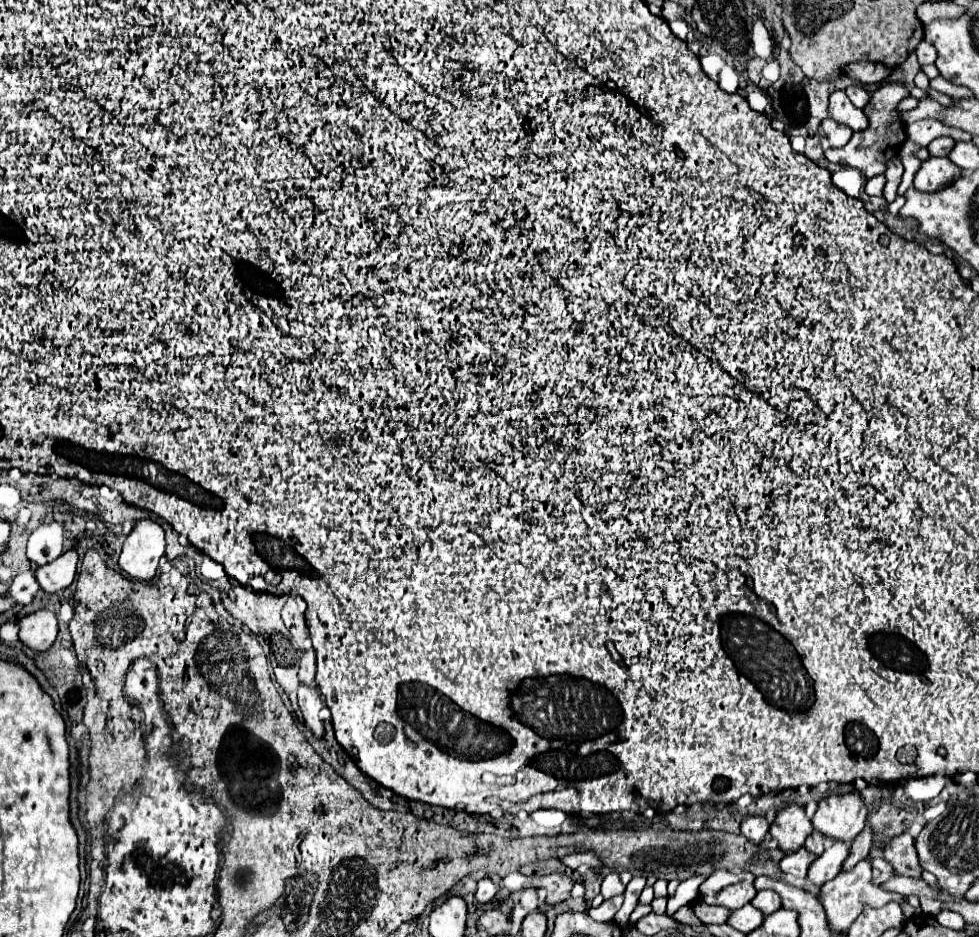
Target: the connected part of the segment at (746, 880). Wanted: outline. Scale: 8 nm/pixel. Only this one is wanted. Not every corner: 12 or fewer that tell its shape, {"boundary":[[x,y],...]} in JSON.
{"boundary":[[712,873],[700,885],[708,905],[744,907],[756,895],[752,873]]}

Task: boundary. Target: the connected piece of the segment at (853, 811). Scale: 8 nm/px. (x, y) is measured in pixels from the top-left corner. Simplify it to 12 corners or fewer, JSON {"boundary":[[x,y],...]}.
{"boundary":[[858,791],[820,799],[814,829],[853,841],[868,809]]}

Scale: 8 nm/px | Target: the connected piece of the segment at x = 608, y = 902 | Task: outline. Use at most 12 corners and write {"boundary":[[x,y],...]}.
{"boundary":[[624,895],[604,899],[588,915],[594,921],[612,921],[624,901]]}

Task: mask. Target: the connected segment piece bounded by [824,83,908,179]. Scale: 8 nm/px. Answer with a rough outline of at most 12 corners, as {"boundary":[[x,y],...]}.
{"boundary":[[900,83],[882,85],[866,105],[866,131],[854,133],[826,159],[860,169],[886,171],[906,141],[896,105],[908,97]]}

